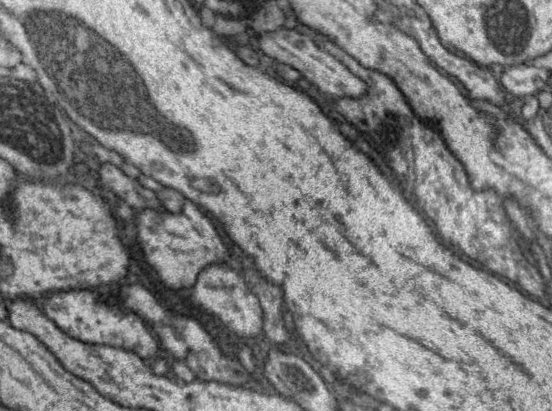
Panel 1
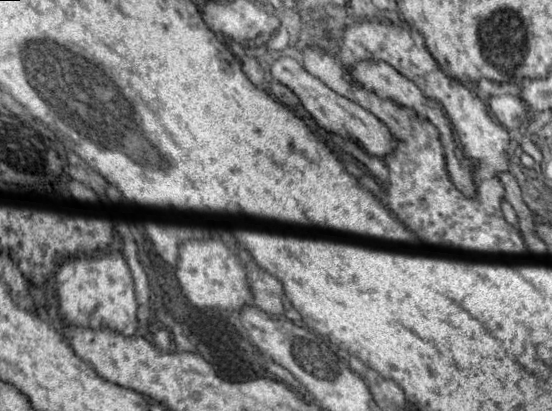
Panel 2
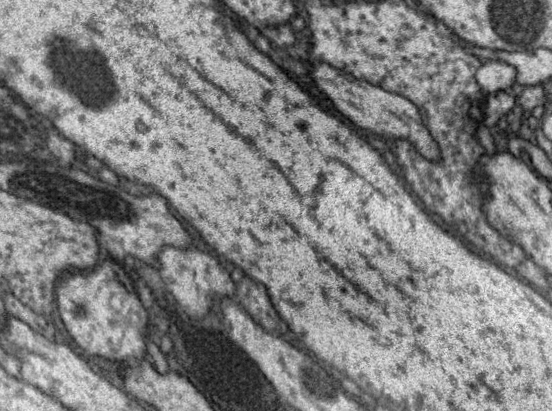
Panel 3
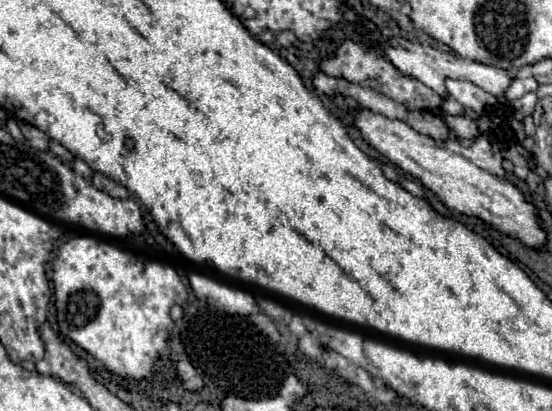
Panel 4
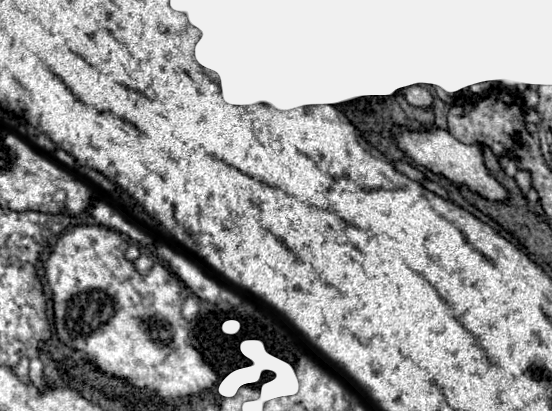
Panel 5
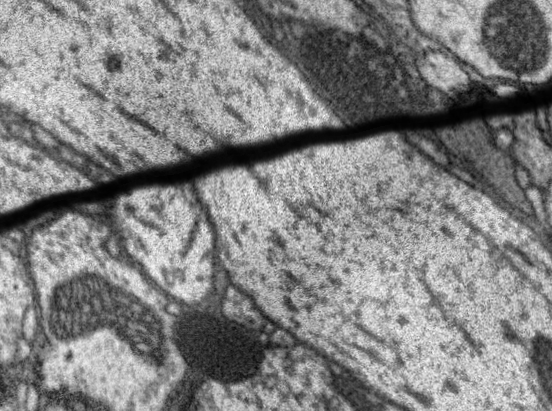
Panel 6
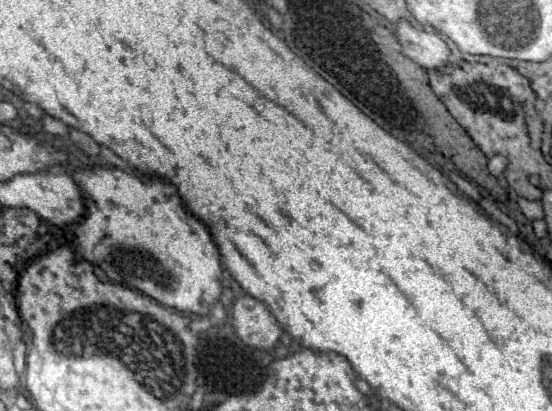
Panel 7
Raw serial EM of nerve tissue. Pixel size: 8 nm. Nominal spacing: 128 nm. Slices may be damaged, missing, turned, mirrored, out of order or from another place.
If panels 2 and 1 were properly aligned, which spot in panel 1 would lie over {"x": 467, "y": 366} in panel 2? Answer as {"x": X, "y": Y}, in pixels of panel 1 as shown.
{"x": 485, "y": 393}

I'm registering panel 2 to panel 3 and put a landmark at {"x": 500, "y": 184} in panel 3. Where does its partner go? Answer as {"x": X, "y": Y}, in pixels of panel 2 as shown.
{"x": 509, "y": 216}

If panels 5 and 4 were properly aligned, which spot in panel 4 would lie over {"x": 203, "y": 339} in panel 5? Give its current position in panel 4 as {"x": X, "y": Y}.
{"x": 196, "y": 343}

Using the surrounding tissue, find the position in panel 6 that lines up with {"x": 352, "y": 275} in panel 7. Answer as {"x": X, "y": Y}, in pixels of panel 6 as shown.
{"x": 346, "y": 267}

